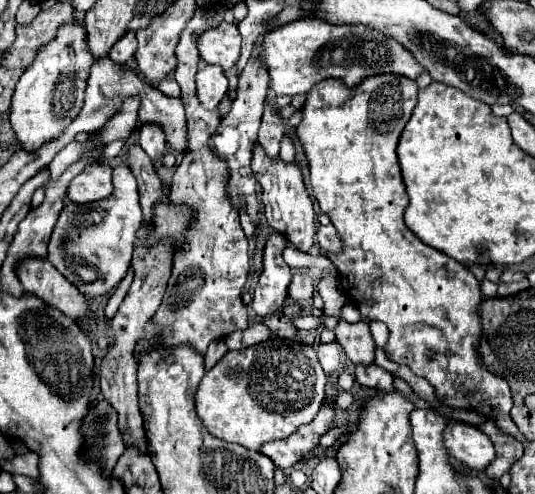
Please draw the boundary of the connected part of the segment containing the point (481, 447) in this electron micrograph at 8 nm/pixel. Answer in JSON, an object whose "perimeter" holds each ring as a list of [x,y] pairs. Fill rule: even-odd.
{"perimeter":[[[449,421],[443,439],[449,455],[465,463],[469,469],[483,471],[495,459],[495,447],[491,439],[475,425],[463,421]]]}

